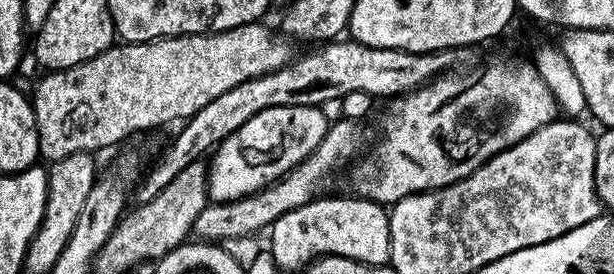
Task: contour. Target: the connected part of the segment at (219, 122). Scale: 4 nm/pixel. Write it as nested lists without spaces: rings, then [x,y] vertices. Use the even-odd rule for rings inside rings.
[[[329,41],[317,45],[314,51],[294,58],[285,66],[266,75],[243,81],[227,93],[219,93],[215,101],[203,105],[199,113],[184,120],[181,132],[169,143],[169,148],[158,159],[157,164],[138,182],[137,203],[159,197],[163,188],[171,185],[175,177],[187,169],[187,165],[204,160],[231,133],[235,133],[255,113],[270,111],[276,107],[321,107],[332,101],[339,101],[347,93],[367,93],[374,97],[400,97],[416,91],[431,79],[436,79],[456,61],[458,52],[447,51],[400,51],[368,47],[356,41]],[[205,155],[205,156],[204,156]],[[142,181],[142,183],[141,183]],[[141,183],[141,184],[140,184]]]

